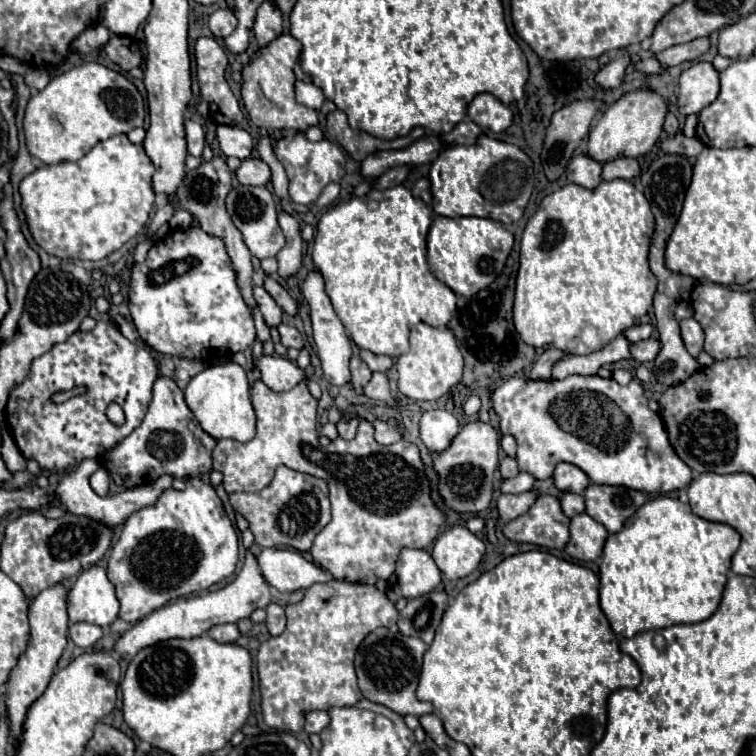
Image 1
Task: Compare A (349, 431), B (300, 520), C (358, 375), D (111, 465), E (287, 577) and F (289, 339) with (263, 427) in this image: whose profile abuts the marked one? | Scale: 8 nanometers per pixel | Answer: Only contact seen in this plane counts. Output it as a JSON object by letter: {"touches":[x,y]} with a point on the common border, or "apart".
{"A":{"touches":[356,433]},"B":{"touches":[303,473]},"C":"apart","D":{"touches":[211,454]},"E":{"touches":[321,566]},"F":"apart"}

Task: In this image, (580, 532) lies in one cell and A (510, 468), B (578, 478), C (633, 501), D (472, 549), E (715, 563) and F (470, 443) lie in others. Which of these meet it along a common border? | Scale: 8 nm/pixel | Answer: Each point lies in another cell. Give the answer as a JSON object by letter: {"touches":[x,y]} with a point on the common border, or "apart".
{"A":"apart","B":"apart","C":{"touches":[598,521]},"D":"apart","E":{"touches":[602,547]},"F":"apart"}

